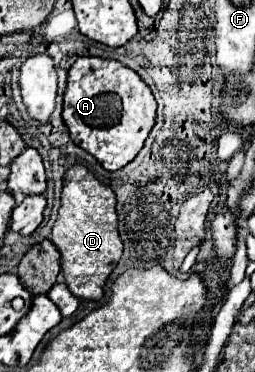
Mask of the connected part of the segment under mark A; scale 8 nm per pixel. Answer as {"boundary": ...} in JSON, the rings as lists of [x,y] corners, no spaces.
{"boundary":[[[78,58],[66,80],[62,120],[76,146],[90,152],[106,170],[120,170],[142,150],[156,118],[156,100],[144,80],[116,60]]]}

